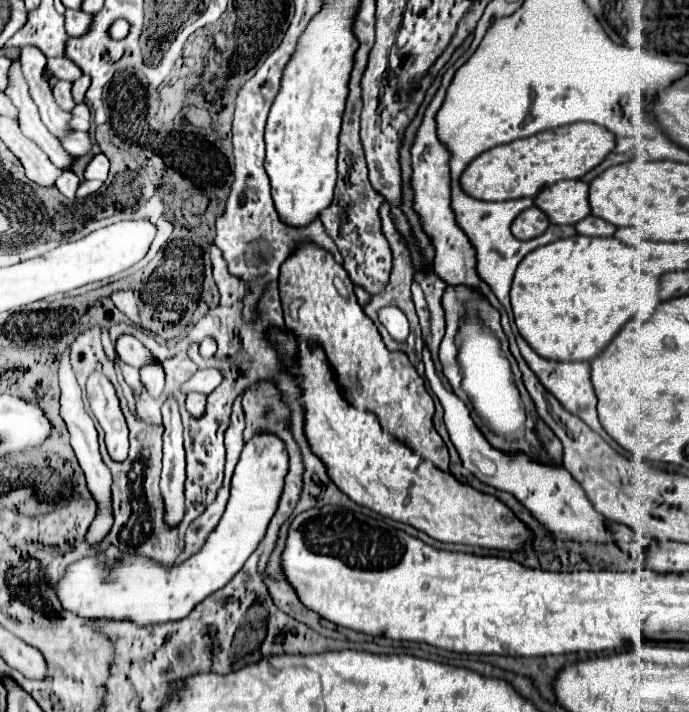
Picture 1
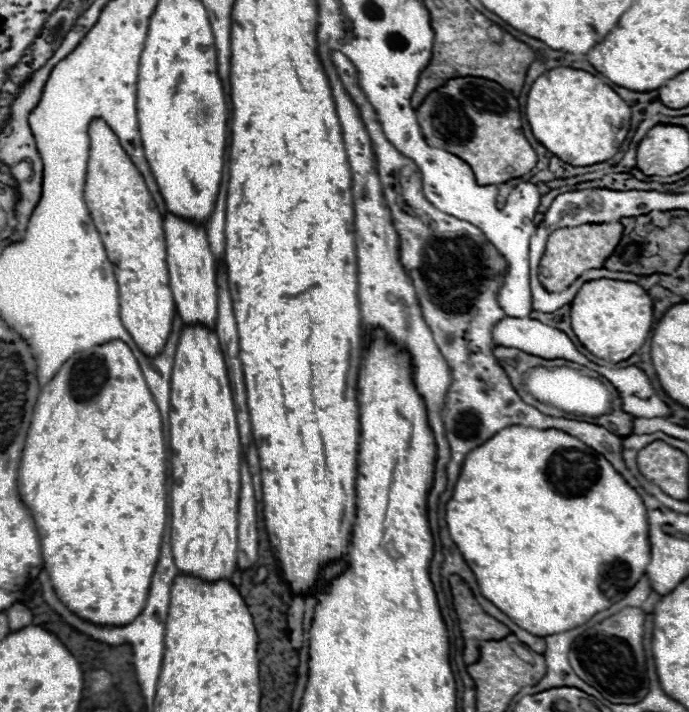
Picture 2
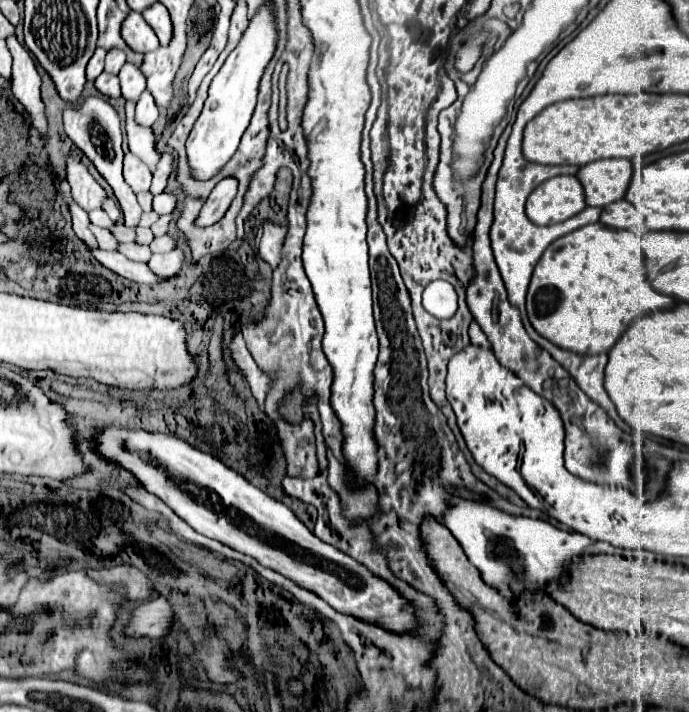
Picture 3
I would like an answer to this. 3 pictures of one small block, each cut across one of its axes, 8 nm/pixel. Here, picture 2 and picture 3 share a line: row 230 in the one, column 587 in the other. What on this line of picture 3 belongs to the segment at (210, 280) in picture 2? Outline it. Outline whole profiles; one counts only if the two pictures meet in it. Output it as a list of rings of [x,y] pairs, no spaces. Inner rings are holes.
[[[624,158],[596,160],[582,166],[576,178],[584,188],[586,204],[602,208],[624,198],[632,180],[632,162]]]

